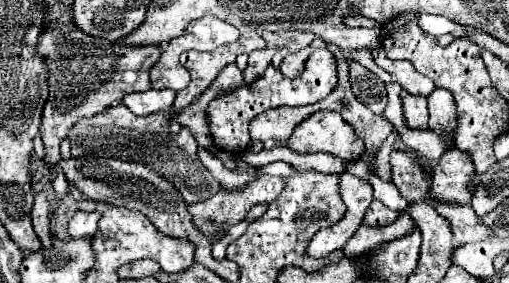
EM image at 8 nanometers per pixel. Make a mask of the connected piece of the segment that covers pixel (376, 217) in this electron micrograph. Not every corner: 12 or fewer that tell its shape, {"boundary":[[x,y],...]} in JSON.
{"boundary":[[374,199],[364,223],[378,227],[397,219],[393,211]]}

